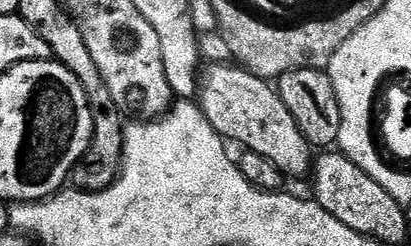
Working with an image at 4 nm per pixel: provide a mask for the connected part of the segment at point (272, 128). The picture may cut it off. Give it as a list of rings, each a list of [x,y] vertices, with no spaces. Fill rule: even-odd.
[[[212,63],[199,76],[197,102],[209,125],[213,125],[224,140],[231,143],[237,141],[246,150],[269,157],[284,177],[291,178],[292,175],[299,179],[302,175],[312,174],[311,142],[301,133],[301,129],[297,129],[293,113],[286,108],[278,90],[268,80],[257,77],[242,65]]]

